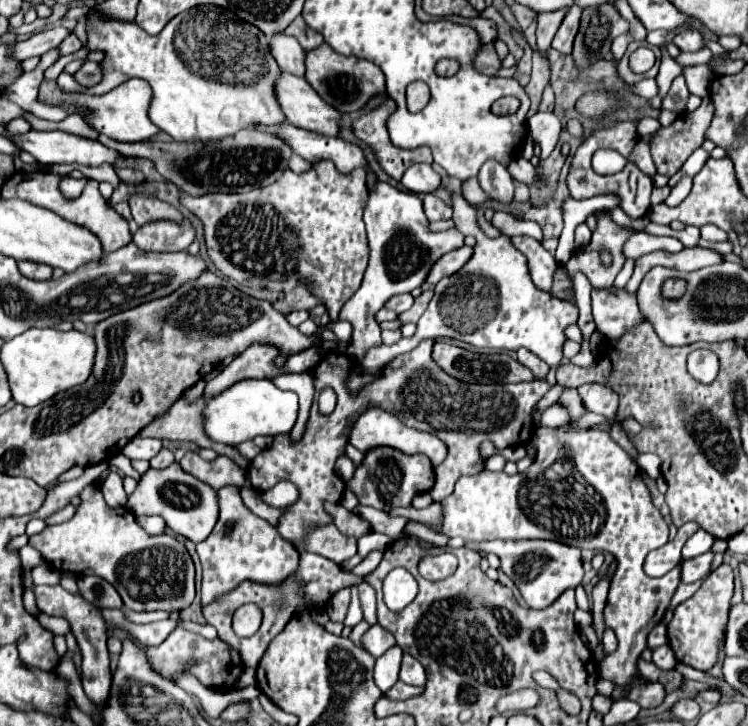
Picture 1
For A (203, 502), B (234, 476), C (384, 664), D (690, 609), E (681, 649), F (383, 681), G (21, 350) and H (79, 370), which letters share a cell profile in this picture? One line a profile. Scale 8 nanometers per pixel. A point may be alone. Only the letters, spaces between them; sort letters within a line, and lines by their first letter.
A
B
C F
D E
G H

